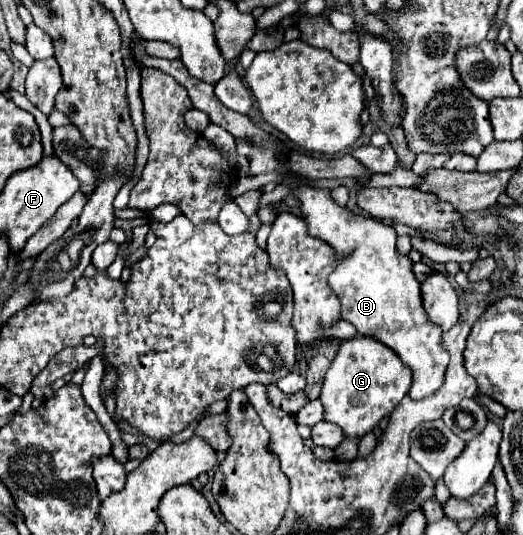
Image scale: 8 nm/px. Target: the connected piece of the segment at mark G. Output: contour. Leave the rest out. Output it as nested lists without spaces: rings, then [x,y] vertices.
[[[353,337],[343,341],[339,355],[333,359],[329,371],[325,373],[325,383],[319,395],[323,403],[325,421],[339,425],[345,439],[363,439],[371,433],[383,417],[389,417],[399,401],[407,395],[411,385],[411,371],[401,363],[401,359],[371,337]]]

